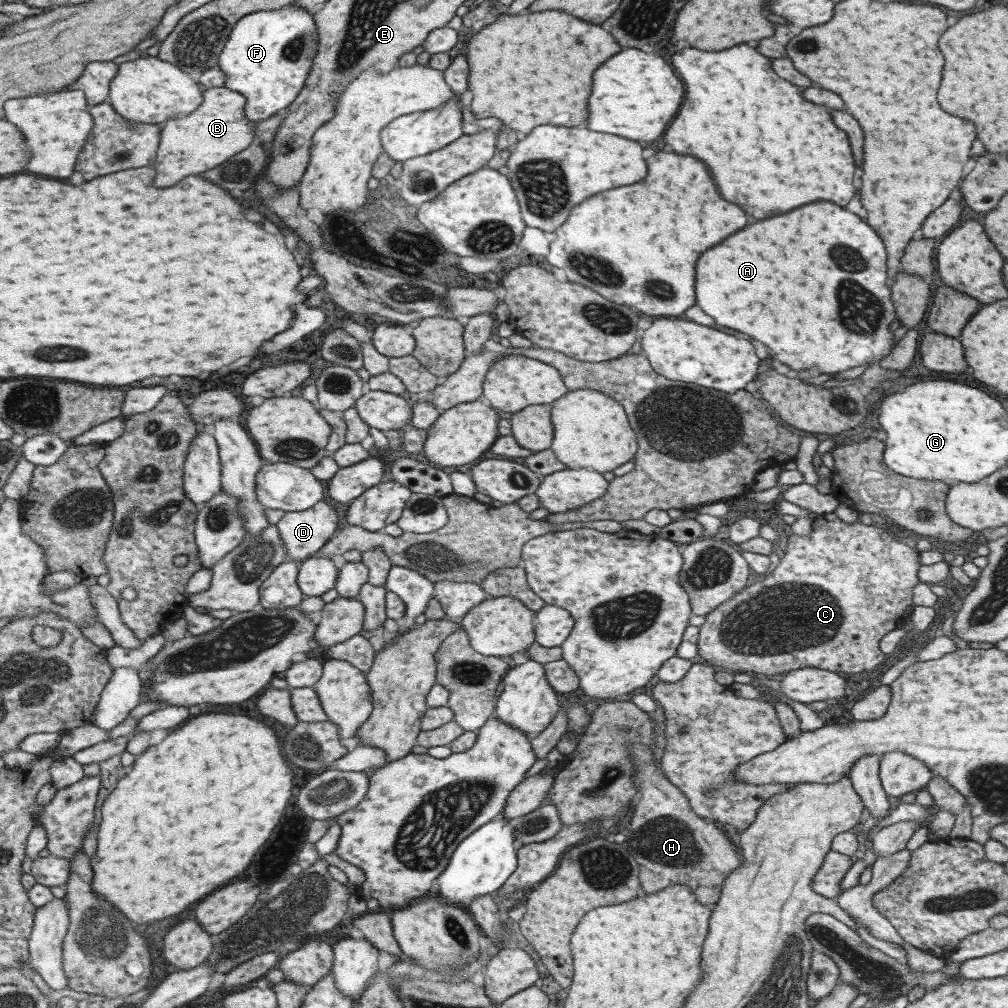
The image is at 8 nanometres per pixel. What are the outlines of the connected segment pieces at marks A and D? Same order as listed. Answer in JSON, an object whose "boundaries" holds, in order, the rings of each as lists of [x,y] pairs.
{"boundaries":[[[[821,200],[821,202],[813,202],[813,204],[803,204],[801,208],[789,210],[785,214],[777,214],[777,216],[747,224],[739,232],[723,238],[719,244],[701,252],[701,256],[697,258],[693,288],[695,288],[695,304],[707,316],[711,316],[715,320],[715,324],[727,326],[731,330],[747,334],[749,338],[753,338],[757,342],[763,342],[771,350],[769,356],[779,360],[781,364],[787,365],[791,371],[807,371],[815,366],[818,374],[836,374],[854,366],[866,366],[867,368],[874,362],[879,364],[879,361],[895,347],[891,332],[889,332],[889,324],[895,319],[895,308],[890,300],[890,287],[886,274],[886,252],[883,243],[877,233],[859,216],[853,216],[853,212],[847,212],[839,206],[835,206],[833,202]]],[[[323,500],[299,512],[284,512],[274,524],[289,561],[300,563],[320,550],[338,528],[334,506]]]]}

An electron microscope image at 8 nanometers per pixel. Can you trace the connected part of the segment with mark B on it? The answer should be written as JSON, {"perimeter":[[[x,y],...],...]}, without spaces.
{"perimeter":[[[209,87],[201,92],[203,100],[189,114],[163,122],[156,151],[153,186],[167,188],[189,174],[199,174],[220,166],[231,156],[254,143],[255,122],[243,113],[245,97],[233,89]]]}

